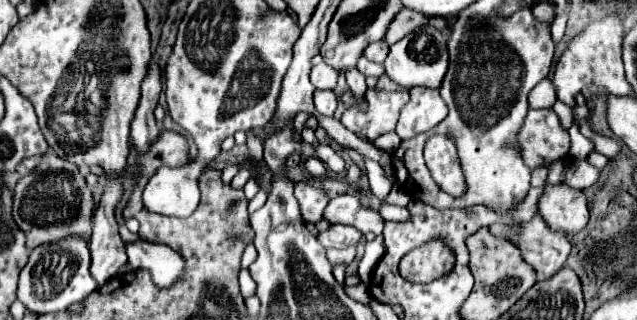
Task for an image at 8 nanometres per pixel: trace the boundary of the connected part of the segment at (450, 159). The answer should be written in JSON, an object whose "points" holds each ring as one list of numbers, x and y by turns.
{"points":[[434,135,424,148,426,166,436,184,452,196,466,192,465,179,454,141,448,136]]}

